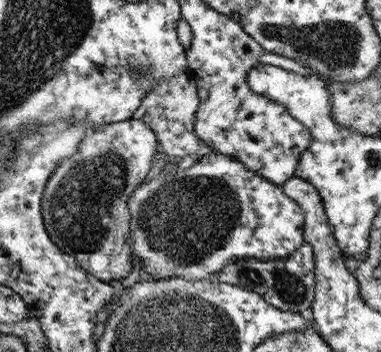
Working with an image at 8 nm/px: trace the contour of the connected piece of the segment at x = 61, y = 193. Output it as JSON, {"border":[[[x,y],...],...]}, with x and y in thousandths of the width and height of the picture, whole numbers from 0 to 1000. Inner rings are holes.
{"border":[[[346,332],[339,341],[276,352],[255,372],[236,378],[213,406],[213,432],[199,443],[160,457],[160,474],[142,489],[118,548],[118,622],[131,670],[160,707],[205,733],[213,753],[257,787],[286,804],[336,787],[346,773],[349,656],[341,599],[341,560],[388,497],[399,469],[399,446],[409,435],[412,381],[381,347]]]}

